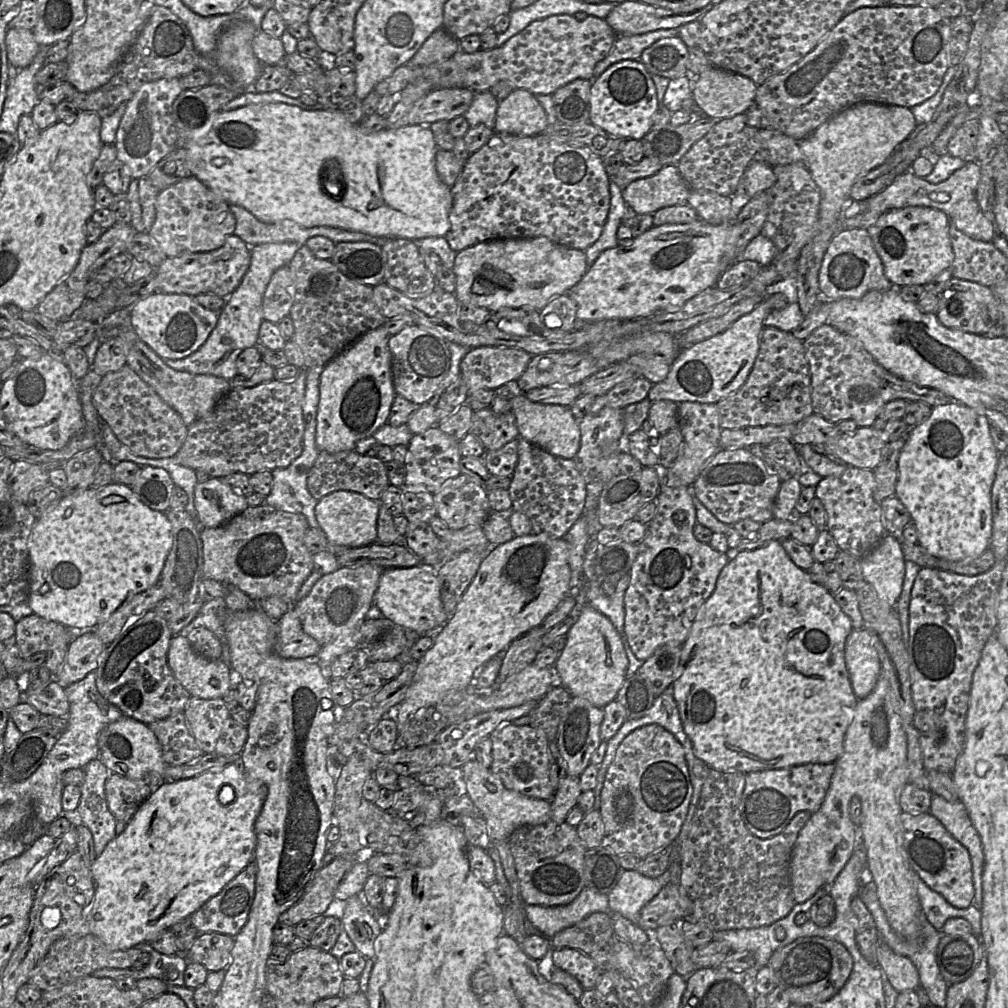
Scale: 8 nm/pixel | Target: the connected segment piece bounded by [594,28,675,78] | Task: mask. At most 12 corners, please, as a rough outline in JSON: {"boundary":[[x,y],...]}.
{"boundary":[[658,29],[617,36],[610,52],[594,68],[594,78],[622,60],[639,60],[665,32]]}

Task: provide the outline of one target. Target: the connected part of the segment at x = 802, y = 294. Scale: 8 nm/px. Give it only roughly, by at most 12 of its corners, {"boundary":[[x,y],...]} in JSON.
{"boundary":[[861,102],[799,141],[821,194],[793,278],[804,316],[858,179],[916,125],[910,108]]}

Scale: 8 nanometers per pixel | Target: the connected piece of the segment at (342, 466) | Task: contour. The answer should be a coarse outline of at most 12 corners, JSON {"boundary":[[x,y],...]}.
{"boundary":[[319,452],[307,477],[317,501],[339,490],[378,501],[390,483],[377,456]]}

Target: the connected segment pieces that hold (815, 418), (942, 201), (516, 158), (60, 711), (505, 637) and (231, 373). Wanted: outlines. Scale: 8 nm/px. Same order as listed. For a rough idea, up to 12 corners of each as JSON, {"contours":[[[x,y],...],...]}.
{"contours":[[[814,413],[796,425],[795,445],[825,444],[842,434]],[[978,163],[930,184],[911,170],[864,203],[884,214],[943,211],[967,236],[992,242],[997,226],[976,191]],[[494,132],[451,187],[455,252],[603,231],[603,158]],[[55,680],[21,692],[20,701],[40,714],[67,716],[65,689]],[[515,536],[481,562],[395,706],[467,688],[572,594],[563,538]],[[301,245],[252,248],[249,269],[205,343],[177,371],[231,380],[236,359],[259,342],[273,273]]]}

